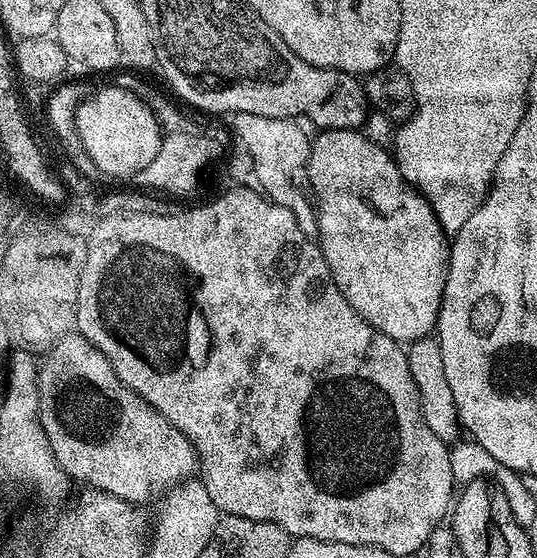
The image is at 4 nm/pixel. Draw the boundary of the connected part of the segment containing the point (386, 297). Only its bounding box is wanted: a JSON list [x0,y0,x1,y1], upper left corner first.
[306,130,450,345]

